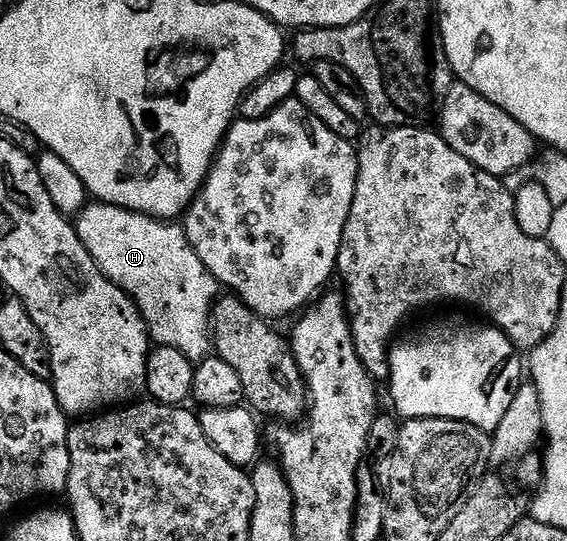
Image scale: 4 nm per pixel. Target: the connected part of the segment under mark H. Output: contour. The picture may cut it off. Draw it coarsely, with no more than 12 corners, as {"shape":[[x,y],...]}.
{"shape":[[90,203],[76,228],[155,346],[211,352],[220,286],[181,224]]}

